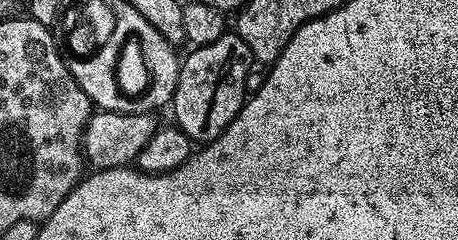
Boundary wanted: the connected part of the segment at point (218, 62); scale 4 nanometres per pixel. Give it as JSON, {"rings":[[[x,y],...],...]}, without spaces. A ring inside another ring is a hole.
{"rings":[[[234,31],[224,33],[217,43],[201,45],[190,52],[182,58],[175,97],[170,103],[170,108],[175,109],[173,121],[193,143],[216,141],[225,127],[233,123],[248,96],[247,68],[253,65],[253,58],[249,47]]]}

